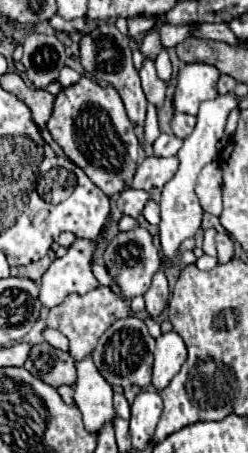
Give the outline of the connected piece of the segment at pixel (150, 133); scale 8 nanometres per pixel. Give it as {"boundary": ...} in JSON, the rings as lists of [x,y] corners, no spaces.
{"boundary":[[[147,106],[147,118],[145,118],[145,142],[147,144],[153,144],[157,138],[159,138],[159,126],[157,126],[157,110],[155,106]]]}

